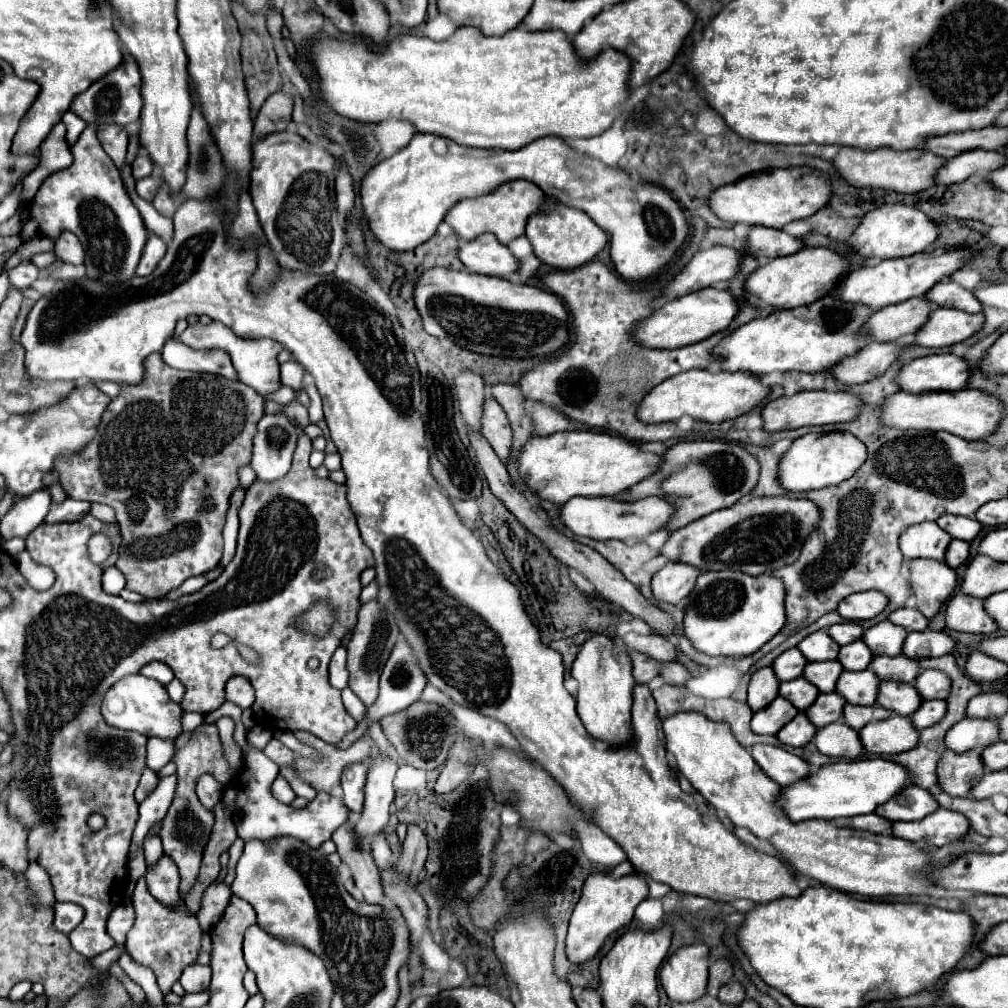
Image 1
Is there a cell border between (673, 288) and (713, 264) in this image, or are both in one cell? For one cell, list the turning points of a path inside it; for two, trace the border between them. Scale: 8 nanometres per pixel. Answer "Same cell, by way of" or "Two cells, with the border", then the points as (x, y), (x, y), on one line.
Same cell, by way of (694, 276)

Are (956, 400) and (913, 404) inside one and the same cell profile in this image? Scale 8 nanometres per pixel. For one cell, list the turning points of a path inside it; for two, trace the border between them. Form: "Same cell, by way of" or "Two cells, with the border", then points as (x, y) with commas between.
Same cell, by way of (935, 405)

